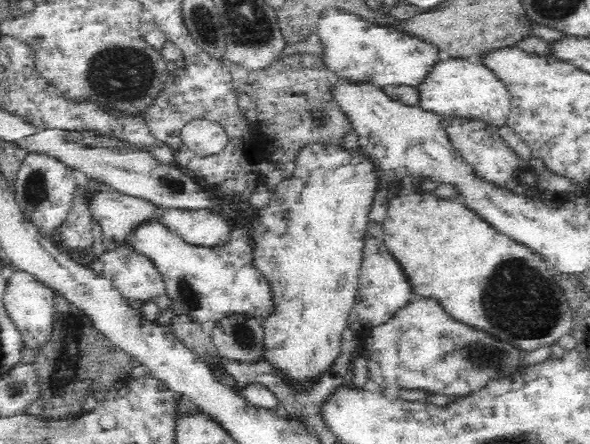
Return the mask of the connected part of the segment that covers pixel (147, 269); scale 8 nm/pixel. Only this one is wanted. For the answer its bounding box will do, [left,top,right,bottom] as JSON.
[89,242,166,302]

